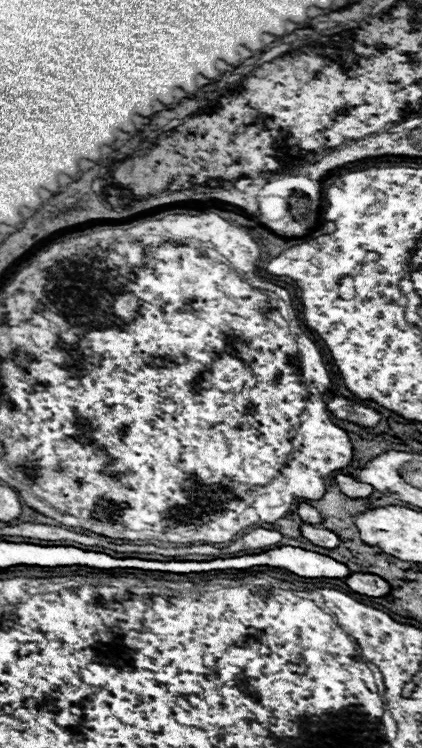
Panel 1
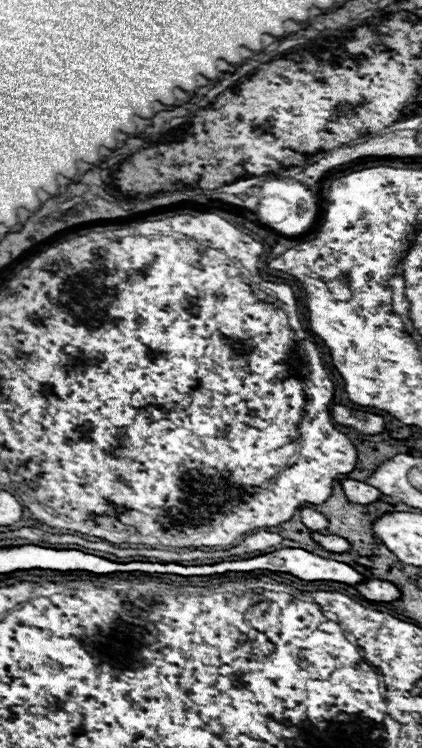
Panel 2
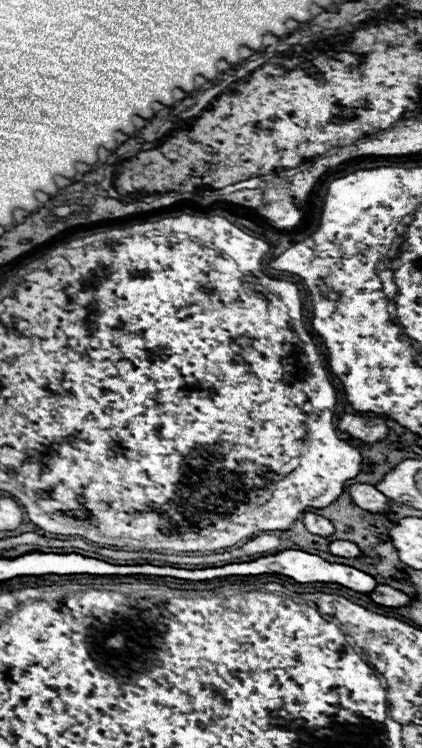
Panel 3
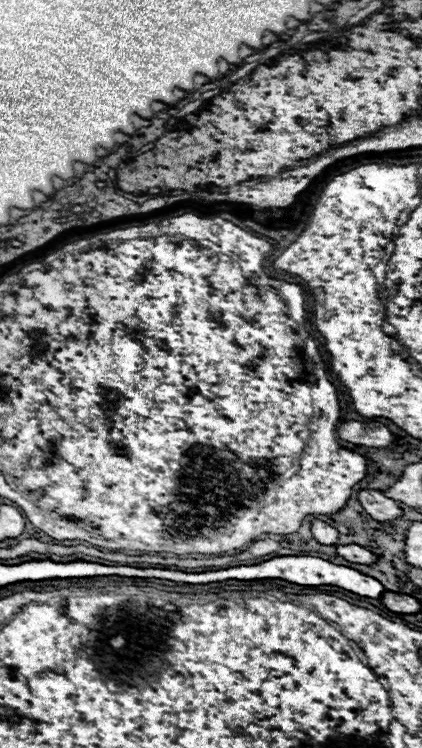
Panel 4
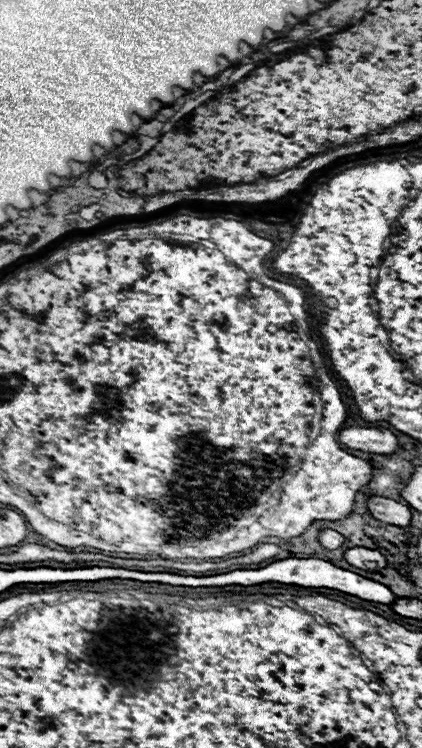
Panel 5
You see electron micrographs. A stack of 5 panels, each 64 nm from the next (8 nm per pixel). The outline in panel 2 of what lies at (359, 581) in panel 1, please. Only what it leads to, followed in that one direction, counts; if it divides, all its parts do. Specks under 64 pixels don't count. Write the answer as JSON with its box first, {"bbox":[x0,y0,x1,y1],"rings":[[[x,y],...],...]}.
{"bbox":[356,580,400,602],"rings":[[[366,580],[366,582],[360,582],[356,584],[356,590],[368,598],[368,600],[378,600],[378,602],[392,602],[392,600],[398,600],[400,598],[400,592],[394,584],[390,582],[384,582],[384,580]]]}

